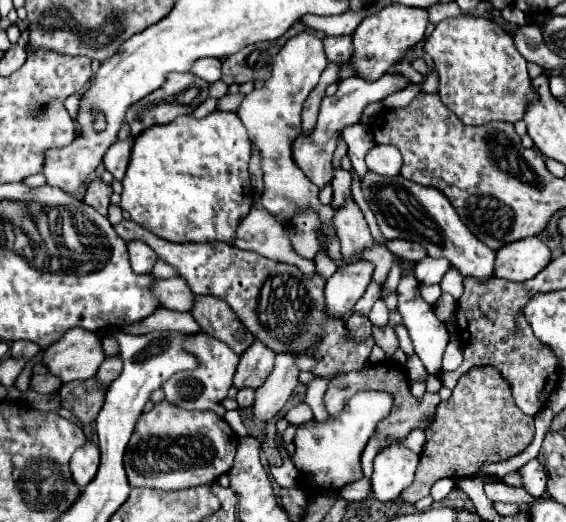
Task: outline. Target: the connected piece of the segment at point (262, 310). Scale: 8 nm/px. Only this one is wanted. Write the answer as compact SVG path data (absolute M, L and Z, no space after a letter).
M128 220L116 224L114 230L126 242L142 240L148 244L158 258L166 260L180 272L194 294L216 296L228 302L254 338L272 352L304 352L316 358L318 366L312 368L314 376L334 376L340 372L360 370L368 362L374 338L370 336L364 342L358 342L348 334L342 318L328 318L324 302L326 278L322 278L318 272L304 276L292 264L274 262L264 256L256 256L256 252L232 248L230 244L168 244L166 240L144 232L144 228Z

